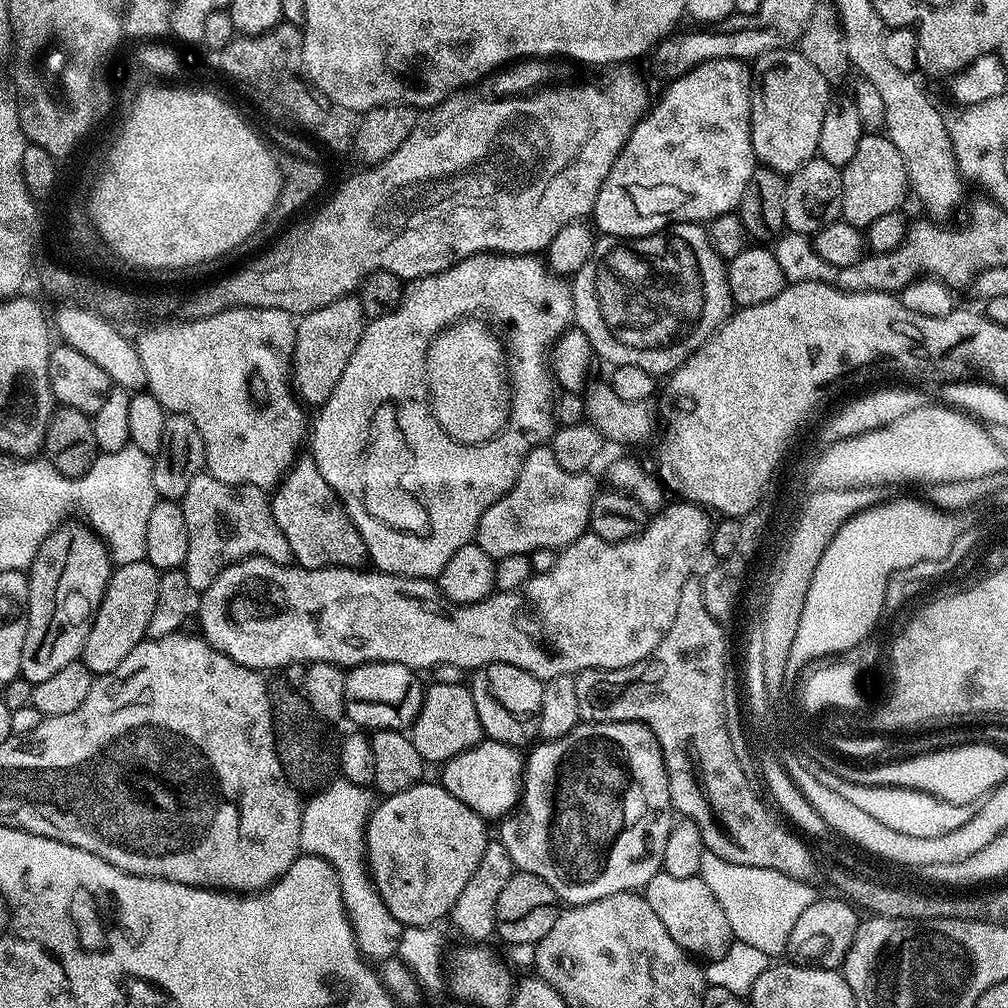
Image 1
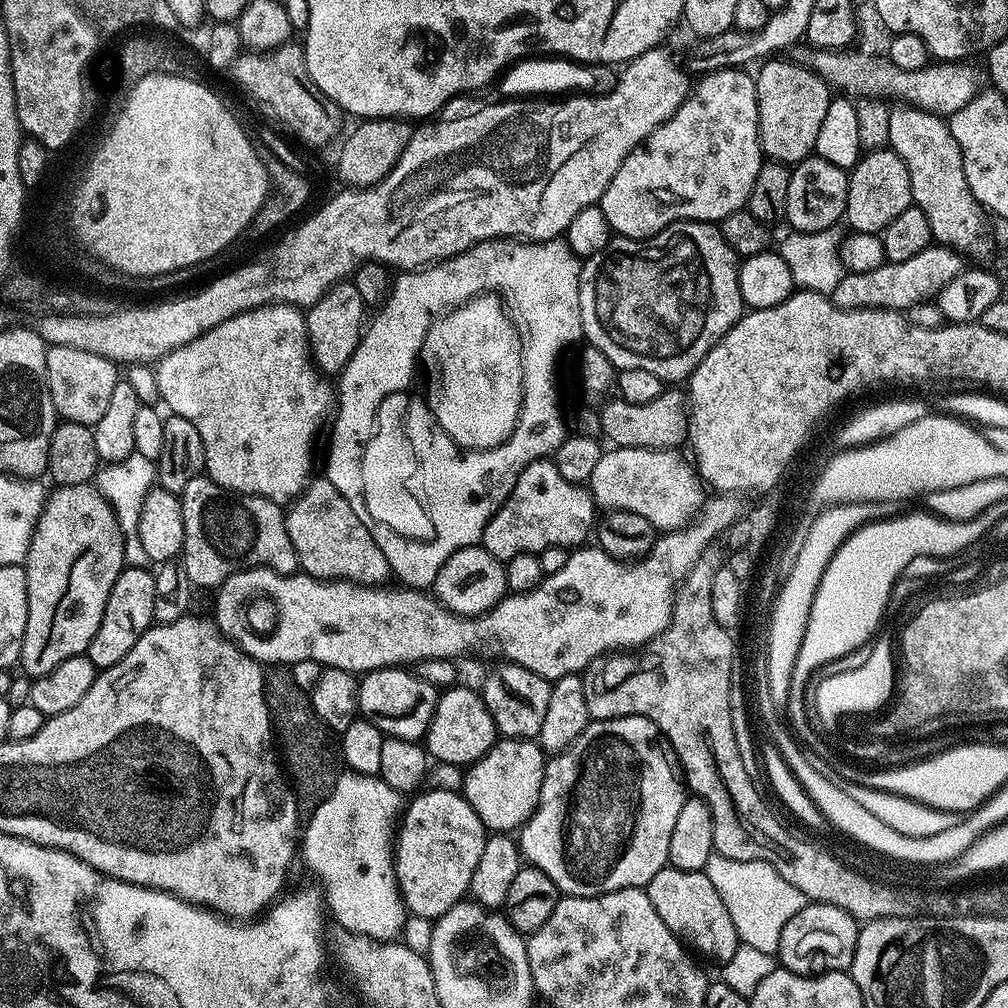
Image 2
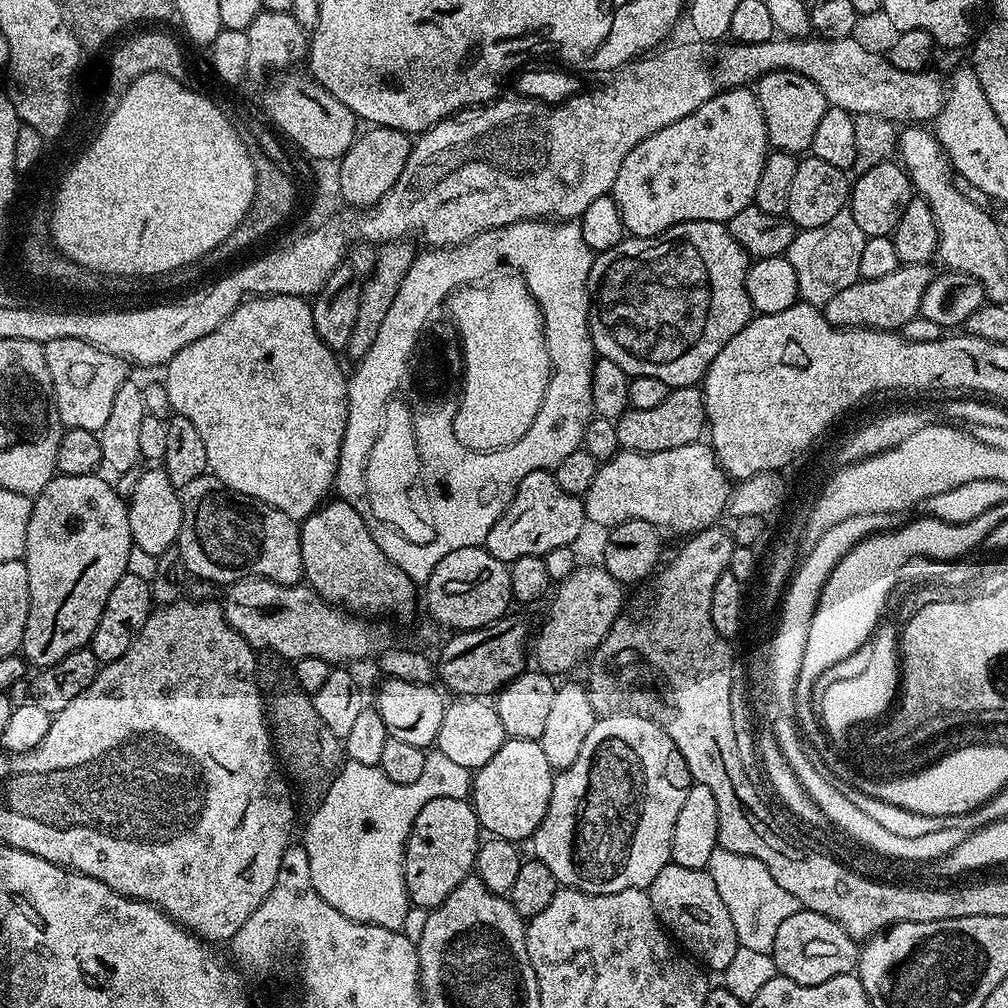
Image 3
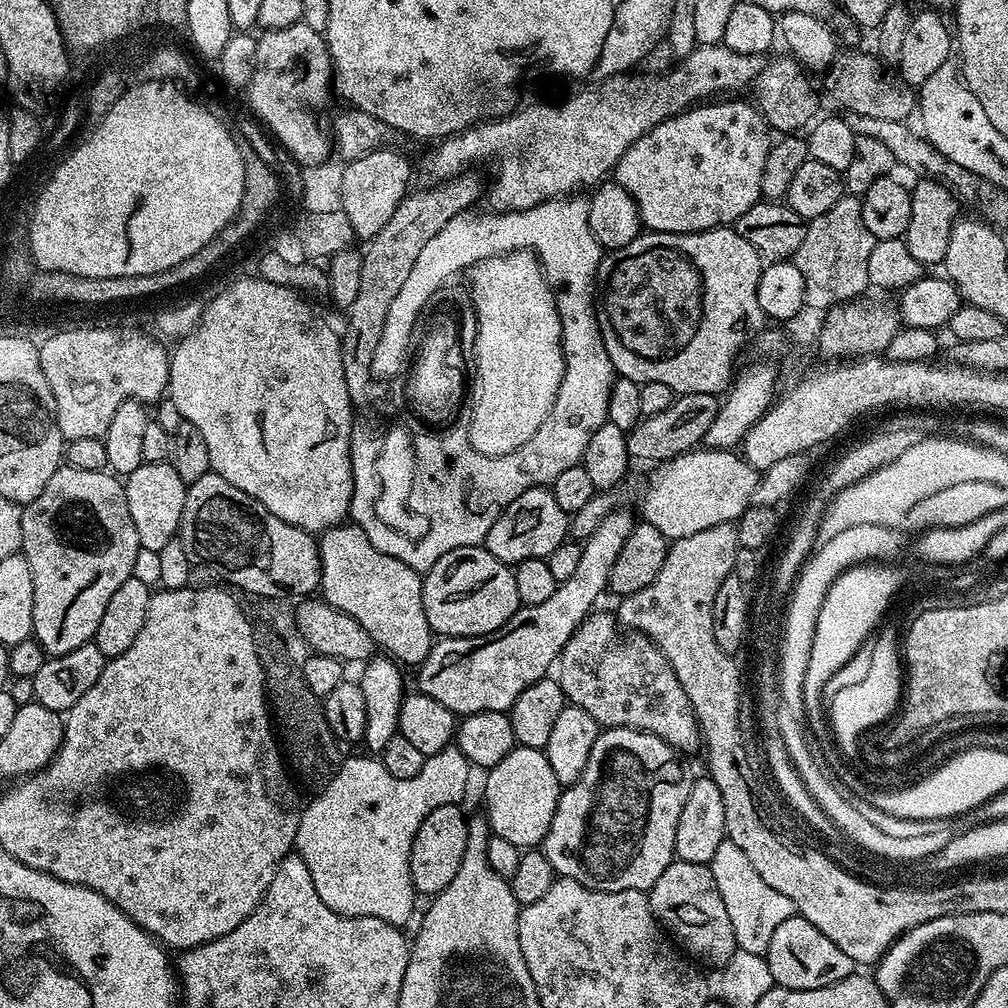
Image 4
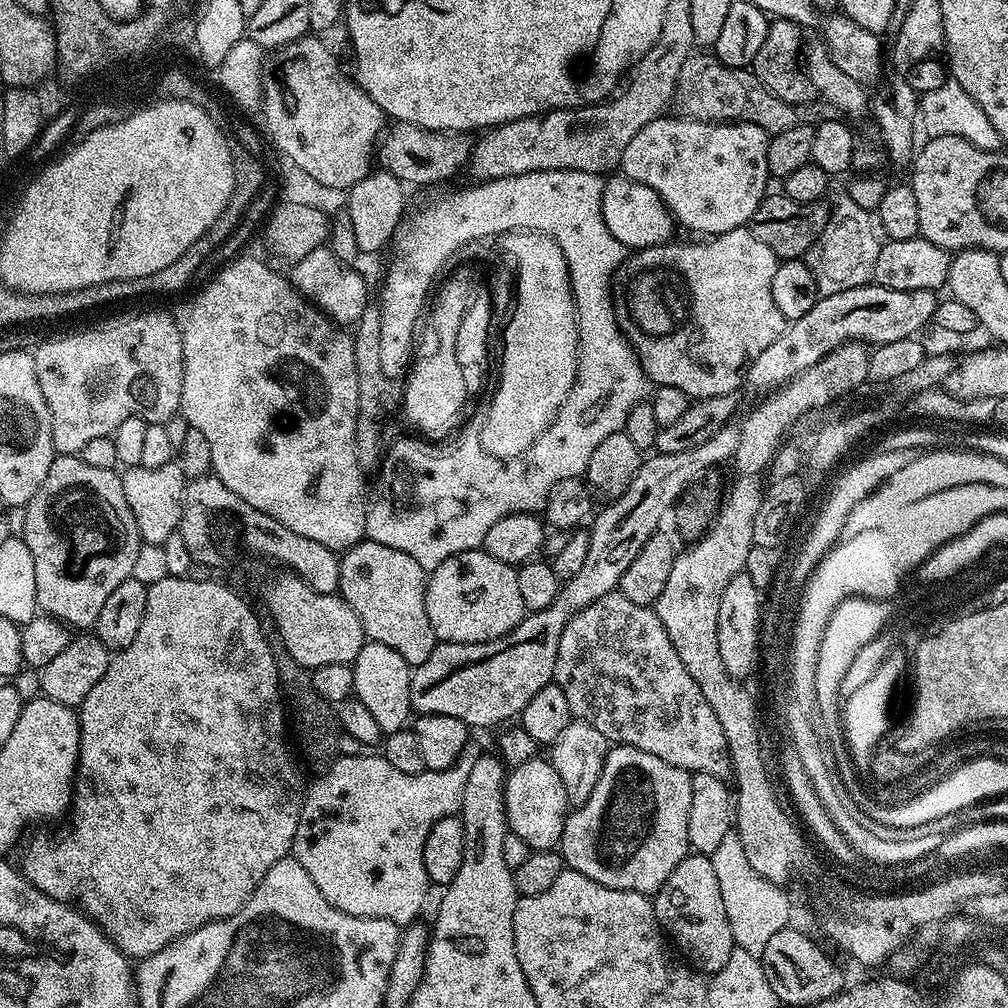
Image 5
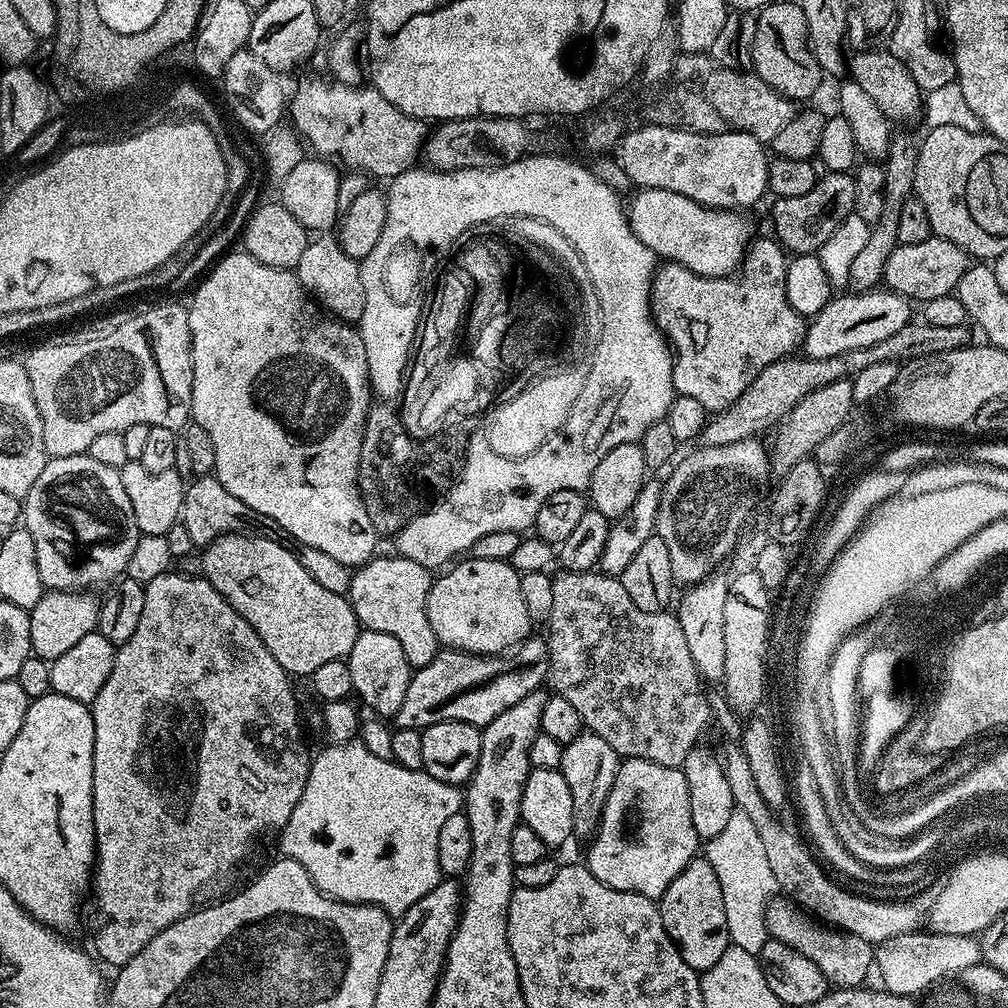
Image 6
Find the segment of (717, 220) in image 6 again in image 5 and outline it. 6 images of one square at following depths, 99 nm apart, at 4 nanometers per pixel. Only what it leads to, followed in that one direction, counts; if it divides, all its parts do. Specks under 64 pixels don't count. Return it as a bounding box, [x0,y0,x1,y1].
[602,174,674,250]

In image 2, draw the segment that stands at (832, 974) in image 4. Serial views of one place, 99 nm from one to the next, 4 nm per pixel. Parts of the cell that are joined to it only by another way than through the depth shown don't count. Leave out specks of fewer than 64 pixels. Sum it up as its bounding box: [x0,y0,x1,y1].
[775,902,861,976]

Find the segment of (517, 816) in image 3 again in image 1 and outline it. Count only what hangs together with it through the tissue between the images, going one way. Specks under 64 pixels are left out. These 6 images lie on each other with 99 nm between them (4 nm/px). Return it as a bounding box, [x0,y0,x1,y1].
[438,739,525,822]

